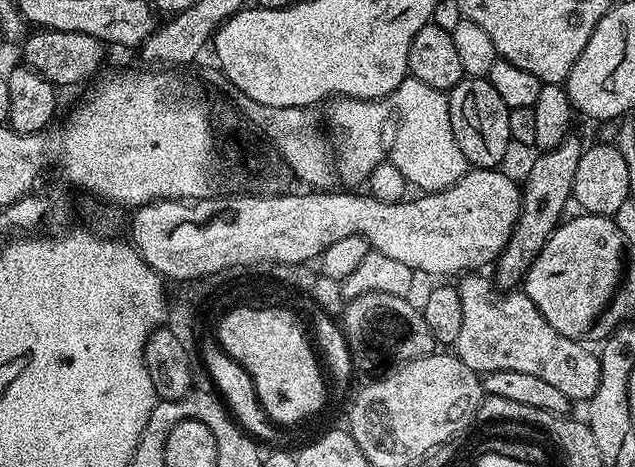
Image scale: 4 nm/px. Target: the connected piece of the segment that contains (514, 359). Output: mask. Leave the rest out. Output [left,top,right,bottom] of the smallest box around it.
[454,274,600,402]

